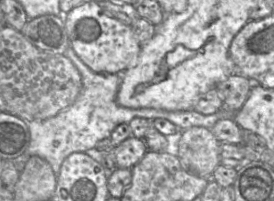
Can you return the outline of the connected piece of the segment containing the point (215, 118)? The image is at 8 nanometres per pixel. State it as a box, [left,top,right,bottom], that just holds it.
[24,46,231,177]

